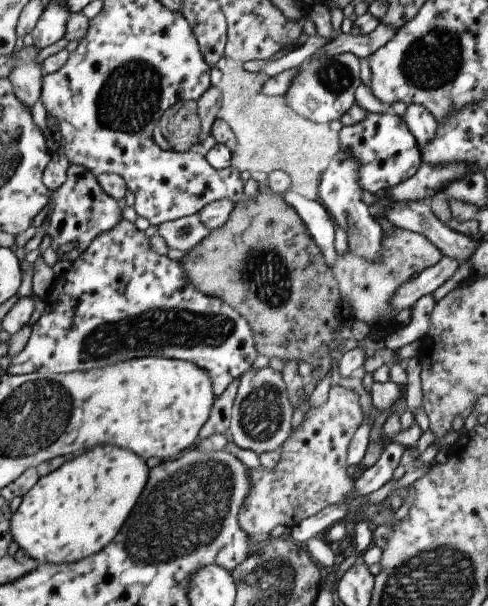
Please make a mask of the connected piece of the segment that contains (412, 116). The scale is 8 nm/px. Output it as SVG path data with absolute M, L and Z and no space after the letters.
M415 104L406 106L403 119L420 152L435 137L438 123L422 105Z

